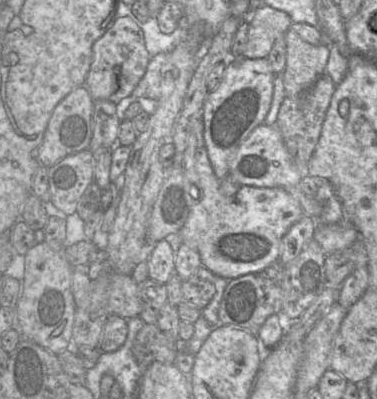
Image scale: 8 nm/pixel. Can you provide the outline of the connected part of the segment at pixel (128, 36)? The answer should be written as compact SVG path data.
M134 16L117 17L104 35L94 42L92 51L92 63L84 84L92 99L108 100L117 105L131 96L144 76L151 58L141 26Z

